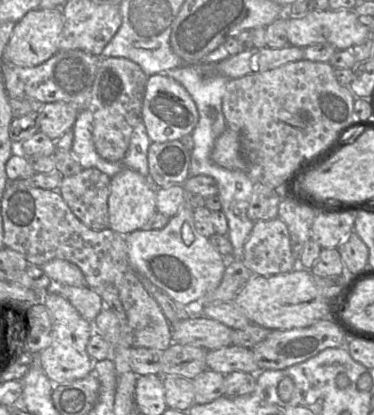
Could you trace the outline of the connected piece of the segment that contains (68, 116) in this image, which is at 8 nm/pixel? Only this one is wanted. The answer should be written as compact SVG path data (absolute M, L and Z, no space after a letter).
M65 102L44 104L39 111L38 132L57 141L66 131L73 128L79 110Z

